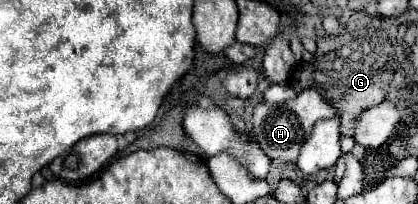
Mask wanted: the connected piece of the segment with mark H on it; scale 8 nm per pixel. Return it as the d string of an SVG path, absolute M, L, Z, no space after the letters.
M306 89L302 93L298 93L294 99L288 99L280 105L270 105L266 101L260 101L254 107L254 139L258 141L258 145L262 147L262 151L270 157L270 159L280 159L286 163L294 163L298 157L300 147L304 145L306 137L310 135L310 129L316 121L320 119L328 119L334 117L338 111L326 103L322 99L320 93L316 93L316 89Z

